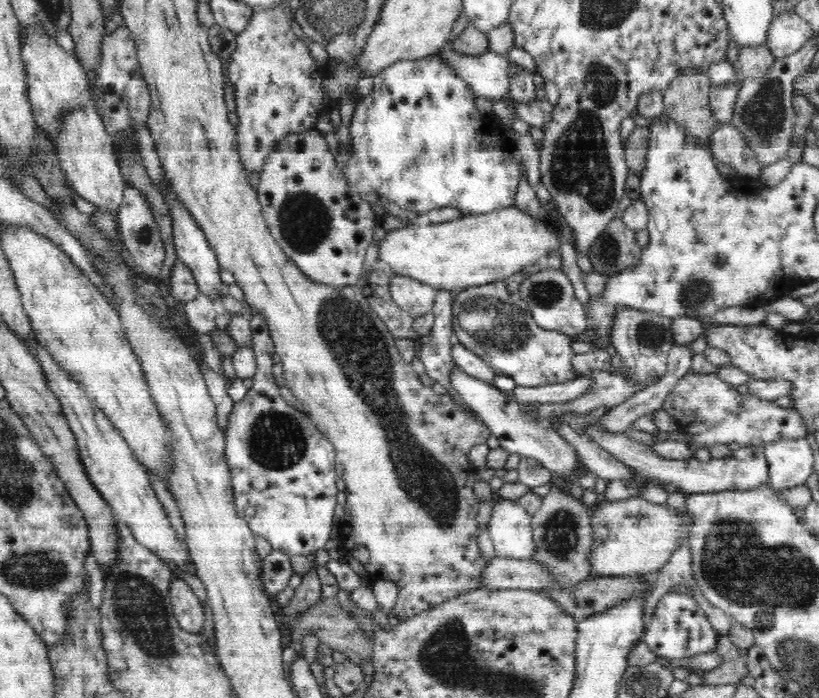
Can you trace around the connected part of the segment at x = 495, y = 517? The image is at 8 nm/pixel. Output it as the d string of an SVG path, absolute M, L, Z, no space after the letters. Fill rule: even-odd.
M495 501L488 533L497 557L531 560L537 549L533 538L531 515L517 501Z

